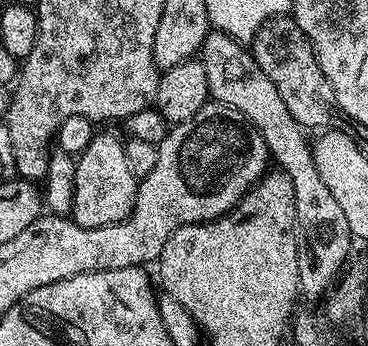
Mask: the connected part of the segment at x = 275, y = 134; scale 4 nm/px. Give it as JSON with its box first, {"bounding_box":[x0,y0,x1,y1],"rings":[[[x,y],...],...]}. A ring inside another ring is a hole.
{"bounding_box":[201,31,303,167],"rings":[[[216,31],[208,33],[201,49],[201,59],[208,78],[208,93],[216,103],[247,113],[248,120],[263,135],[265,143],[274,145],[277,154],[281,154],[280,167],[284,164],[299,164],[303,153],[302,141],[295,131],[296,122],[289,114],[281,94],[277,94],[277,86],[269,82],[269,74],[265,74],[254,55],[243,48],[246,47],[231,36]]]}

